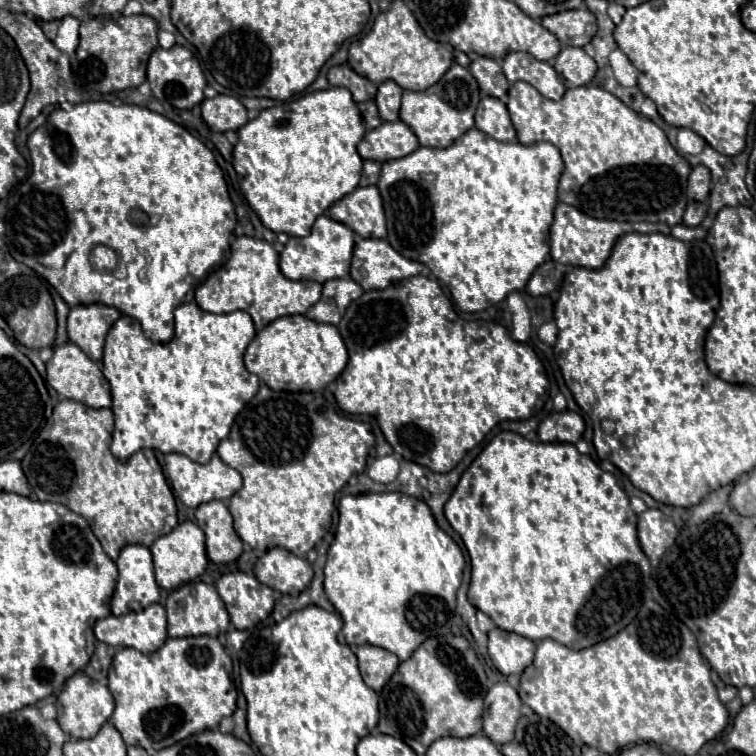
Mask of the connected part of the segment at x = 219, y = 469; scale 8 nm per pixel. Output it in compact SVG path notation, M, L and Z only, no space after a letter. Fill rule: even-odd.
M171 452L165 456L163 471L175 496L189 508L197 508L199 504L209 500L227 500L241 488L241 474L231 466L227 466L217 454L211 456L209 464L199 464L189 460L185 454Z

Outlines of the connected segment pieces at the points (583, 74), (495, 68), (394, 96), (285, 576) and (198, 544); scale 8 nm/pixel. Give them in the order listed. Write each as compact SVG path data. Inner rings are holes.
M565 46L557 54L553 68L555 68L555 72L559 72L559 76L563 78L563 84L567 88L577 88L577 86L589 84L597 72L595 60L591 56L587 56L583 48L575 48L575 46Z
M477 56L475 60L471 60L469 70L475 76L475 80L477 80L477 84L479 84L479 88L481 88L483 94L495 96L495 98L507 96L509 82L503 76L501 64L497 60L485 58L485 56Z
M387 80L383 84L379 84L377 88L377 96L375 96L375 102L377 102L377 108L379 108L379 116L383 120L399 120L399 106L401 106L401 88L393 82L393 80Z
M285 548L267 550L253 568L259 582L281 594L297 596L313 578L313 568L305 558L291 554Z
M189 520L175 526L167 536L157 538L151 544L151 554L153 554L157 584L165 590L173 590L193 578L197 578L199 574L203 574L203 570L209 562L209 560L205 560L205 534L195 522L189 522Z

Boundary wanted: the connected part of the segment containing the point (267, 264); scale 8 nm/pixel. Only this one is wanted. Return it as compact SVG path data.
M239 236L231 242L231 256L223 268L211 274L197 290L195 302L205 312L225 314L243 310L251 314L255 328L261 330L269 322L289 316L289 314L305 314L319 298L321 298L319 282L293 282L285 278L279 270L279 254L267 240L255 240L251 236Z

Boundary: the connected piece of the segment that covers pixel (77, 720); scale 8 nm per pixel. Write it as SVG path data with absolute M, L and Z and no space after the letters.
M83 670L67 678L63 692L57 696L57 722L73 738L93 738L113 714L113 696L107 686L89 678Z

